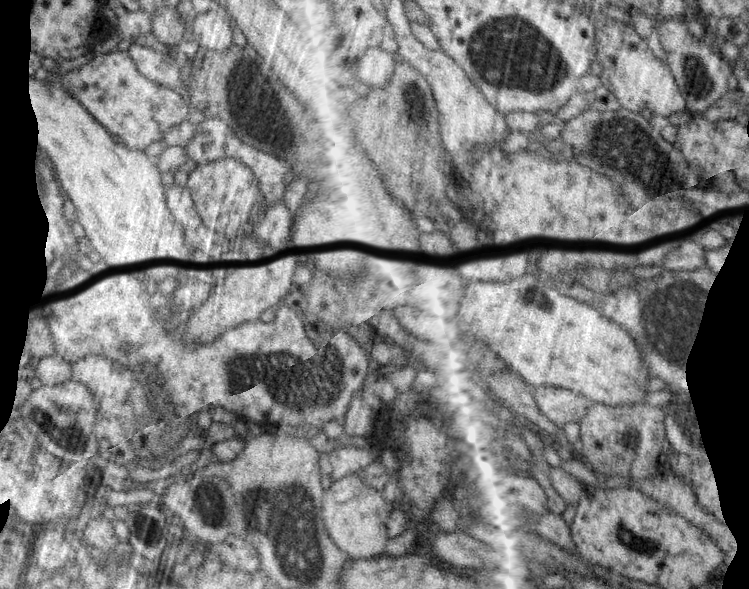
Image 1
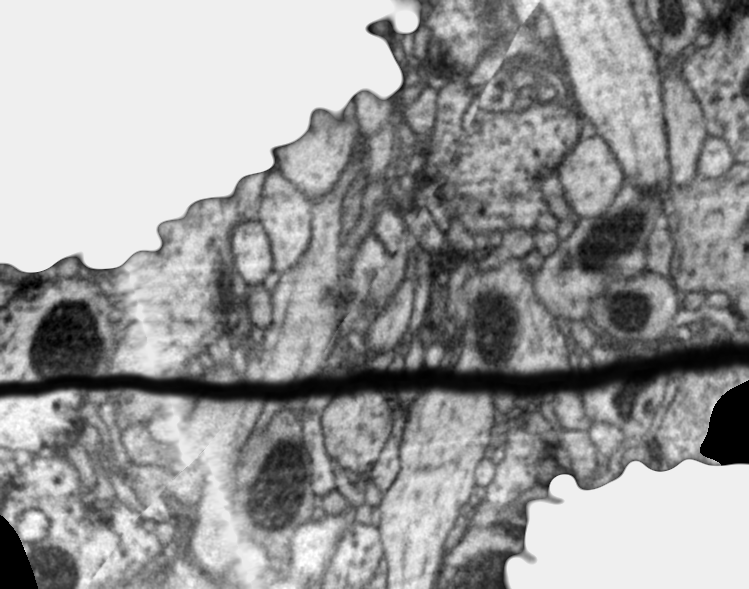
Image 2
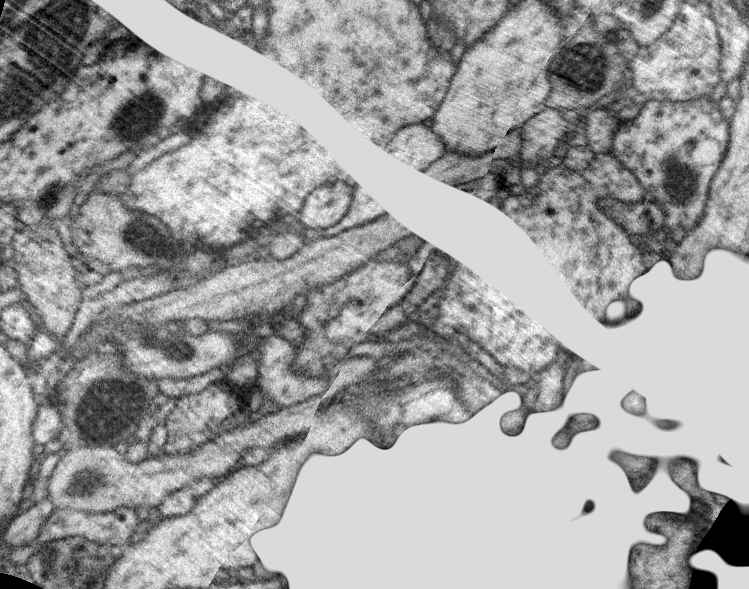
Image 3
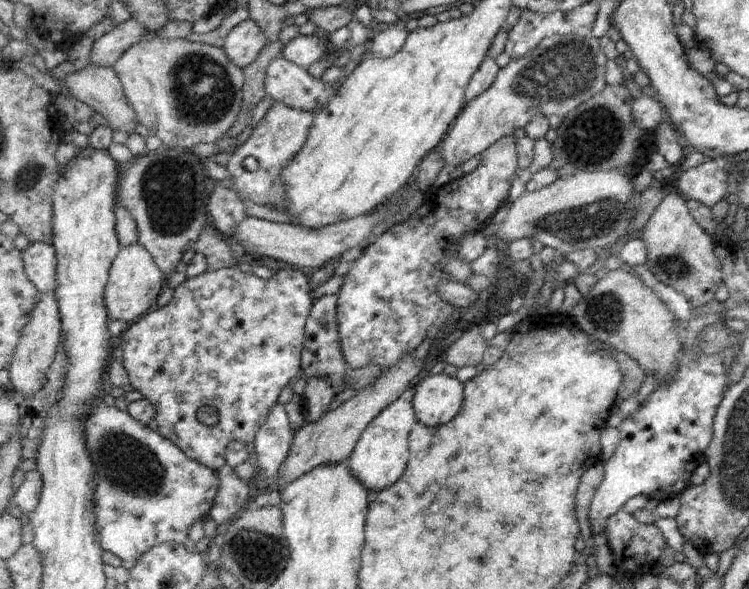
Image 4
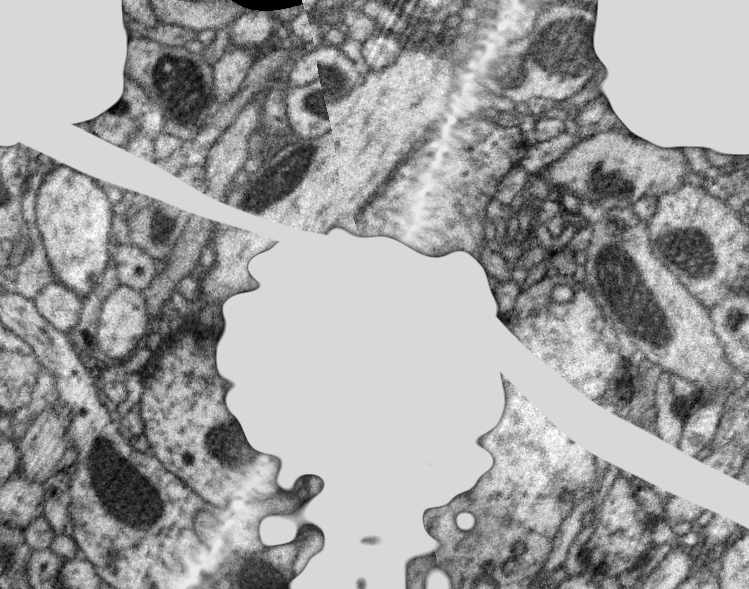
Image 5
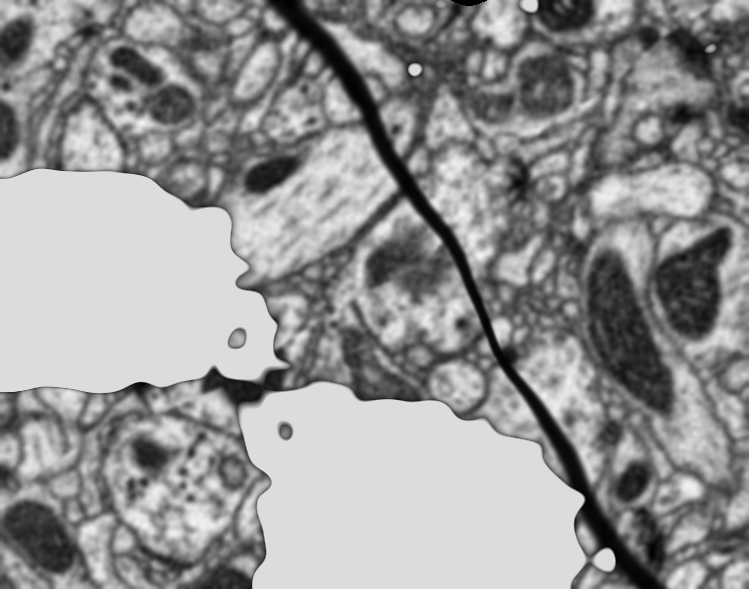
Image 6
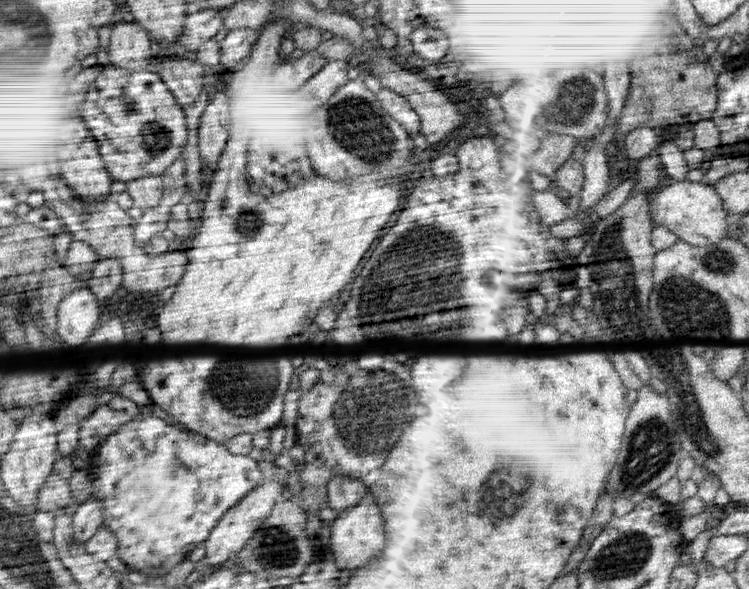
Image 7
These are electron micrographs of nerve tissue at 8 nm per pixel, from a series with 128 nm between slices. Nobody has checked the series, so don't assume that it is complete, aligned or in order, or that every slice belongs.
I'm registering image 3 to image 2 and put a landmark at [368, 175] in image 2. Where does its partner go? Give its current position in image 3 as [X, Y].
[501, 167]

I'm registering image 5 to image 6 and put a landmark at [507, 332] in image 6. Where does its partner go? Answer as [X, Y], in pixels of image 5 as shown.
[514, 287]

